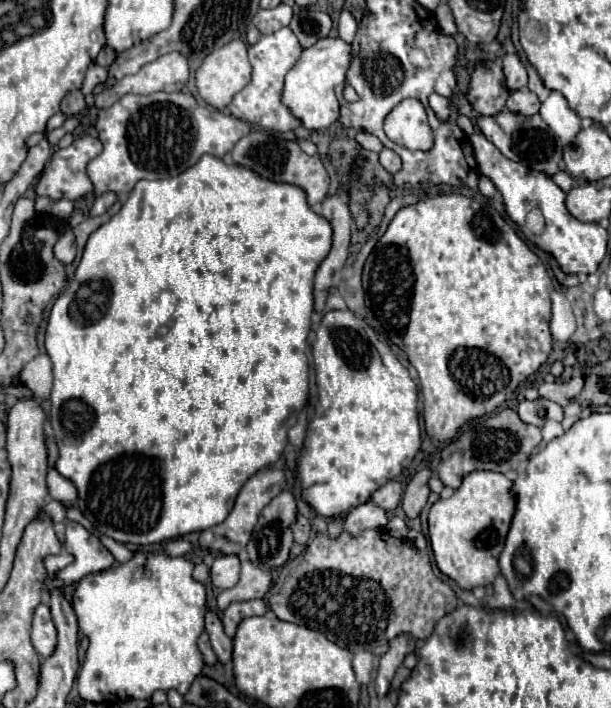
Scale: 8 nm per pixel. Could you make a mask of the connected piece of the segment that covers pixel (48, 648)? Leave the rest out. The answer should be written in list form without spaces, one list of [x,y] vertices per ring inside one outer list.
[[[40,603],[34,611],[34,621],[32,621],[32,645],[34,649],[42,655],[48,657],[52,655],[56,647],[56,627],[50,617],[50,609],[46,603]]]

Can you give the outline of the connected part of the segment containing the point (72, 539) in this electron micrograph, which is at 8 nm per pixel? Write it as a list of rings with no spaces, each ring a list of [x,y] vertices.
[[[68,521],[66,523],[66,541],[64,541],[68,553],[74,555],[74,561],[60,569],[56,573],[58,579],[62,579],[66,585],[78,583],[84,575],[98,573],[102,569],[108,569],[114,565],[112,553],[100,543],[96,535],[86,531],[80,523]]]

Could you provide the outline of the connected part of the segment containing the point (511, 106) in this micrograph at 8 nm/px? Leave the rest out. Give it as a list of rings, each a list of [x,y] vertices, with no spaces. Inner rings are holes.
[[[518,89],[518,91],[510,93],[506,107],[510,113],[522,113],[524,117],[532,117],[540,111],[540,101],[532,91]]]

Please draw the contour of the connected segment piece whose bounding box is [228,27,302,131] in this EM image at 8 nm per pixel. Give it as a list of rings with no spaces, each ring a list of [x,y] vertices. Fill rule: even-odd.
[[[282,27],[272,35],[262,35],[256,45],[250,45],[248,57],[252,65],[252,81],[232,99],[232,103],[228,105],[230,113],[240,121],[248,121],[252,125],[260,125],[272,131],[296,129],[300,121],[282,105],[280,91],[284,85],[284,75],[296,65],[300,53],[302,53],[302,47],[298,45],[298,39],[294,37],[290,27]]]

